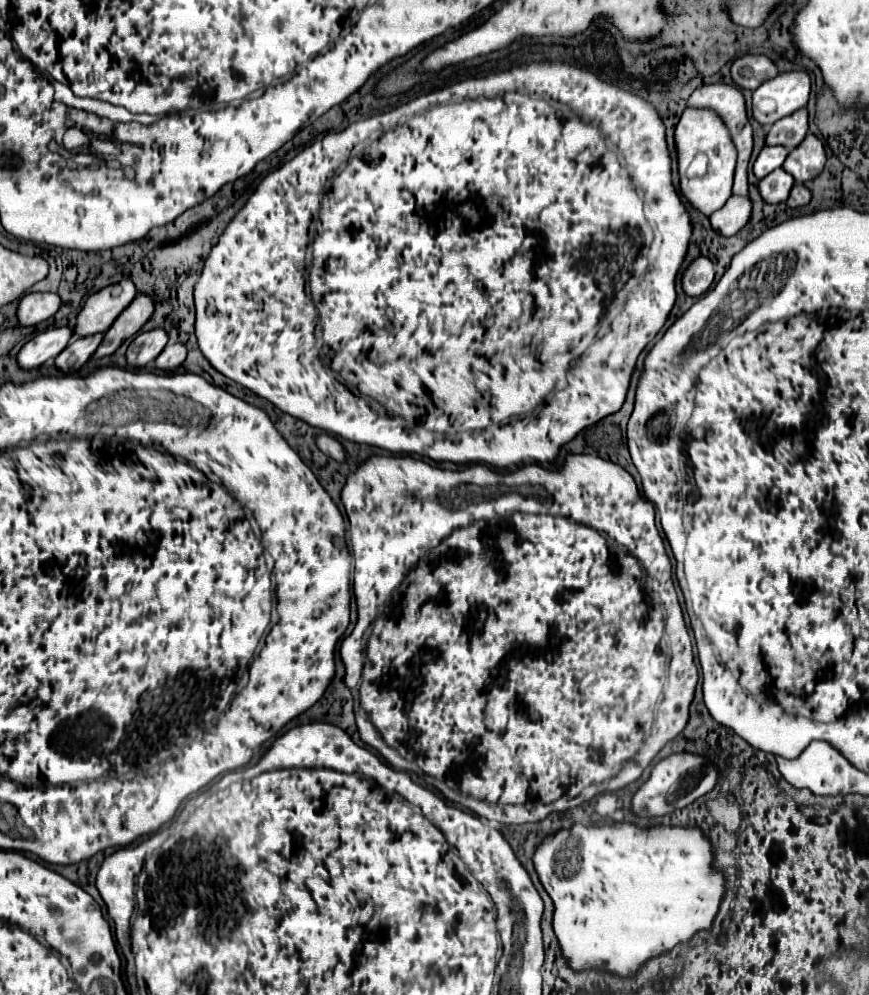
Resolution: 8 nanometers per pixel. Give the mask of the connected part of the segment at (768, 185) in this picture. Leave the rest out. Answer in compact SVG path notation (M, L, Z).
M777 168L773 170L773 174L765 176L759 182L759 194L767 204L779 204L787 200L791 186L793 186L793 178L783 168Z

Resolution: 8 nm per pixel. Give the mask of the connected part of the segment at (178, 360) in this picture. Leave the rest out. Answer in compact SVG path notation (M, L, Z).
M179 342L167 344L163 348L163 352L157 356L155 368L161 372L173 372L185 362L185 356L187 356L187 348L183 344L179 344Z

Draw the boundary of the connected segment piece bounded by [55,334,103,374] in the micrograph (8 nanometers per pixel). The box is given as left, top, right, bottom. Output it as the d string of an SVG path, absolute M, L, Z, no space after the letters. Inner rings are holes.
M93 334L93 336L85 336L85 338L75 338L57 358L55 358L55 366L65 372L65 374L73 374L79 372L81 366L93 356L95 348L99 346L103 334Z

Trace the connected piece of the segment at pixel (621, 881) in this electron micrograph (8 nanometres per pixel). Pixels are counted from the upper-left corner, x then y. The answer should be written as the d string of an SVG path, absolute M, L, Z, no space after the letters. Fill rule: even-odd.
M575 824L571 830L561 830L555 836L545 838L545 842L539 846L539 850L533 856L535 862L535 870L541 878L541 884L545 886L547 894L551 896L553 904L555 904L555 914L553 914L553 928L555 932L559 932L561 936L567 936L573 942L559 942L563 956L569 960L569 966L573 970L587 970L587 968L601 968L601 970L609 970L615 972L619 976L631 976L647 958L657 956L663 952L661 946L675 946L679 942L687 942L697 930L701 928L709 928L719 902L723 898L725 892L725 880L721 876L721 872L711 868L713 862L713 852L711 852L711 842L701 834L699 828L665 828L665 826L657 826L657 828L649 828L649 830L641 830L639 826L629 826L629 824L615 824L615 826L581 826Z

